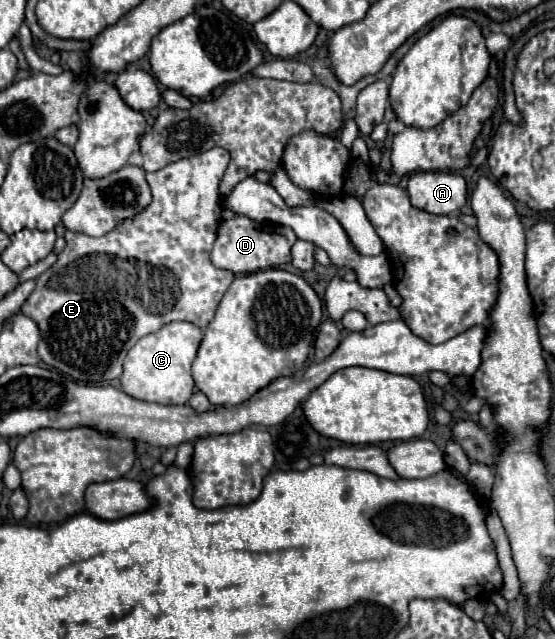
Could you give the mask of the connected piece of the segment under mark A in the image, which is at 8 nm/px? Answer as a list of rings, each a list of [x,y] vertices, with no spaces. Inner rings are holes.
[[[415,172],[409,176],[407,194],[419,210],[455,214],[467,202],[467,184],[457,172]]]

